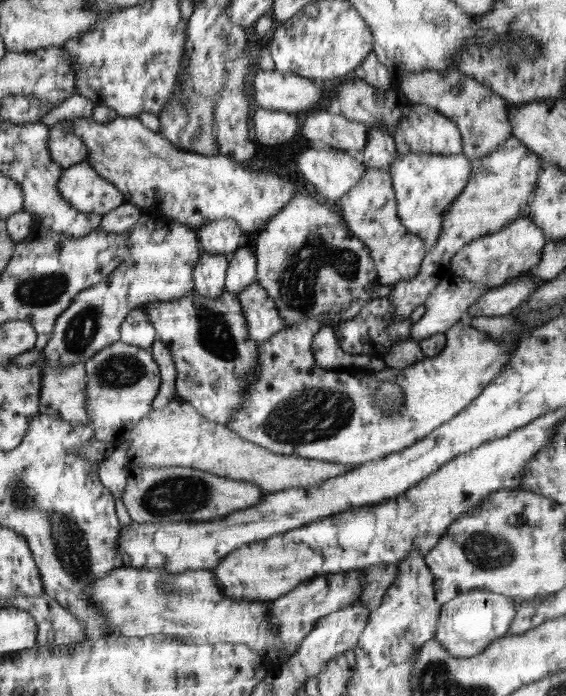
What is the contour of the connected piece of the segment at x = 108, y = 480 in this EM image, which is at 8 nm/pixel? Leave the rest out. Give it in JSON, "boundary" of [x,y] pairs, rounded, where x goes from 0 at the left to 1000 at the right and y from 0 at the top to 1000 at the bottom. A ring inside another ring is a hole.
{"boundary":[[[219,635],[198,649],[194,658],[177,665],[175,685],[201,716],[216,716],[219,710],[224,694],[223,674],[230,668],[230,661],[224,658],[226,647],[230,647],[230,635]]]}

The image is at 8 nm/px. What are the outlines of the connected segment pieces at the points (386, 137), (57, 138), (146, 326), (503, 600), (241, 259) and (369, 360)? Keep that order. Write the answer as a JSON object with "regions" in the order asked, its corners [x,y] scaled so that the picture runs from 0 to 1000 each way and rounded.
{"regions":[[[[650,184],[648,210],[638,218],[640,233],[648,240],[689,244],[689,237],[703,226],[703,221],[694,195],[684,190],[684,184]]],[[[104,181],[90,185],[90,201],[87,203],[88,221],[99,234],[120,241],[152,233],[155,228],[155,211],[145,198],[111,188]]],[[[254,441],[239,443],[226,450],[212,473],[212,490],[251,501],[265,501],[276,489],[276,471],[261,460]]],[[[864,849],[816,853],[813,859],[806,858],[781,871],[769,917],[788,930],[792,938],[806,945],[846,941],[869,921],[894,912],[898,902],[903,902],[908,879],[912,876],[901,858]]],[[[436,346],[417,364],[403,369],[403,385],[399,389],[398,414],[410,421],[424,422],[452,404],[456,397],[456,372],[445,349]]],[[[587,468],[565,471],[564,477],[557,480],[549,497],[555,500],[558,523],[572,532],[622,529],[671,534],[671,532],[686,529],[684,523],[671,514],[608,507],[592,483],[592,471]]]]}

